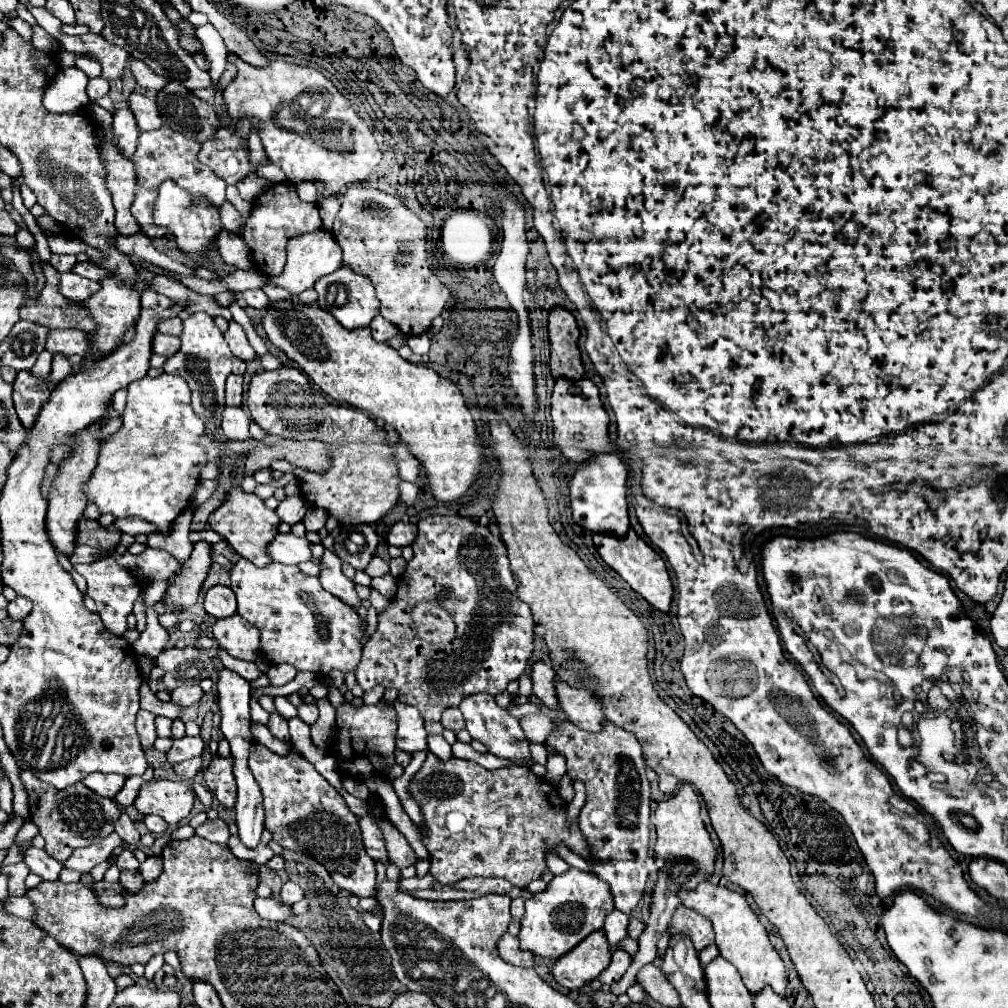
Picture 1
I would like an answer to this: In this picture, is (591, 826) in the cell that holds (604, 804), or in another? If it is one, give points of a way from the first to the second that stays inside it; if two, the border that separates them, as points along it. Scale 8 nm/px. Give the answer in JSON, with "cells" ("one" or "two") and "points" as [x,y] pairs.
{"cells":"one","points":[[590,807],[584,816],[588,829]]}

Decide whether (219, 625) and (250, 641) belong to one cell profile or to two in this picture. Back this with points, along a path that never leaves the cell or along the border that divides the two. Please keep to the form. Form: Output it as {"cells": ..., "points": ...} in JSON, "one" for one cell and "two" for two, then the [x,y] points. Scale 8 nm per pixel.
{"cells":"one","points":[[231,628]]}

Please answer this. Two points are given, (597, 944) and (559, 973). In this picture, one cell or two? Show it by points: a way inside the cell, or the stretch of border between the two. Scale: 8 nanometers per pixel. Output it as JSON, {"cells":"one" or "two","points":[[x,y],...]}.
{"cells":"one","points":[[595,942]]}

